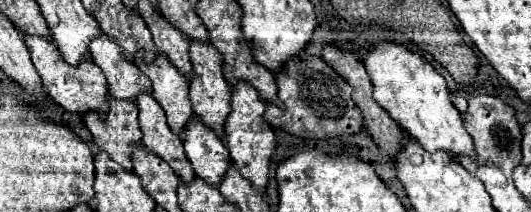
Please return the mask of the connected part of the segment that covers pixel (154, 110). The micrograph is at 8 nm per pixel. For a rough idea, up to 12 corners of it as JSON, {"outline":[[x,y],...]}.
{"outline":[[137,97],[141,143],[167,161],[183,183],[193,179],[183,141],[169,129],[161,105]]}

